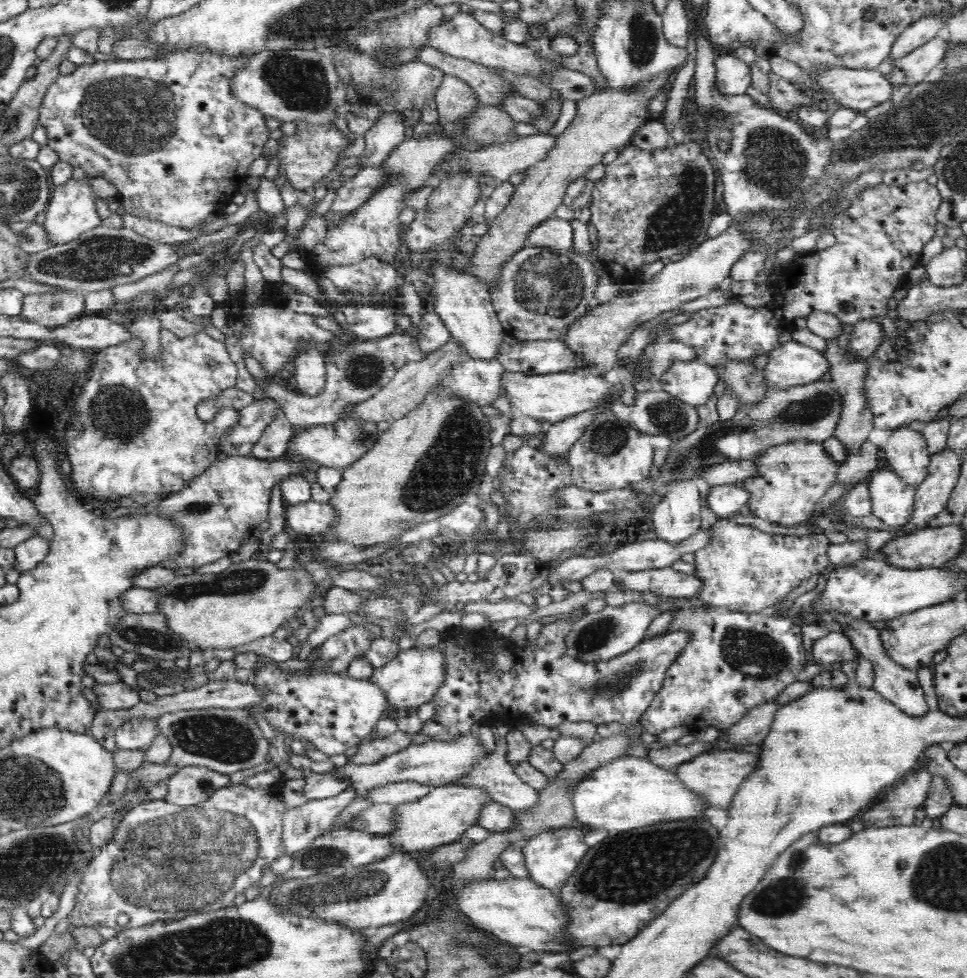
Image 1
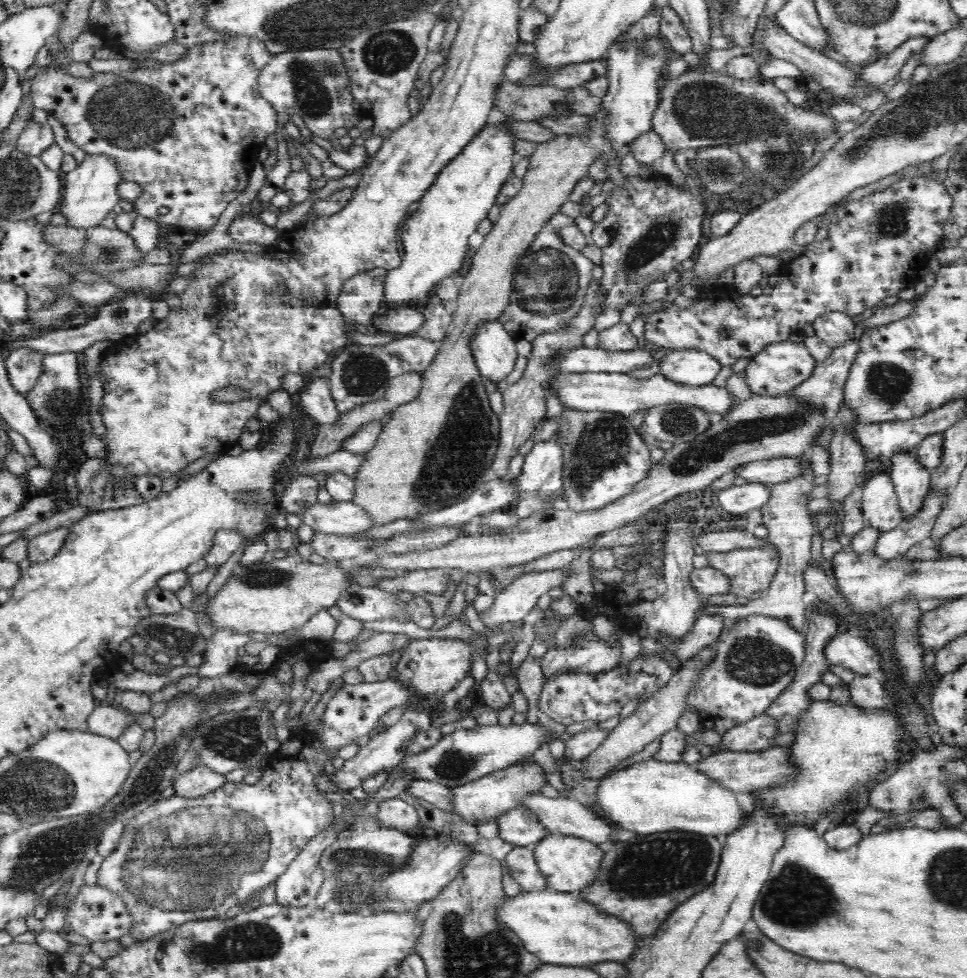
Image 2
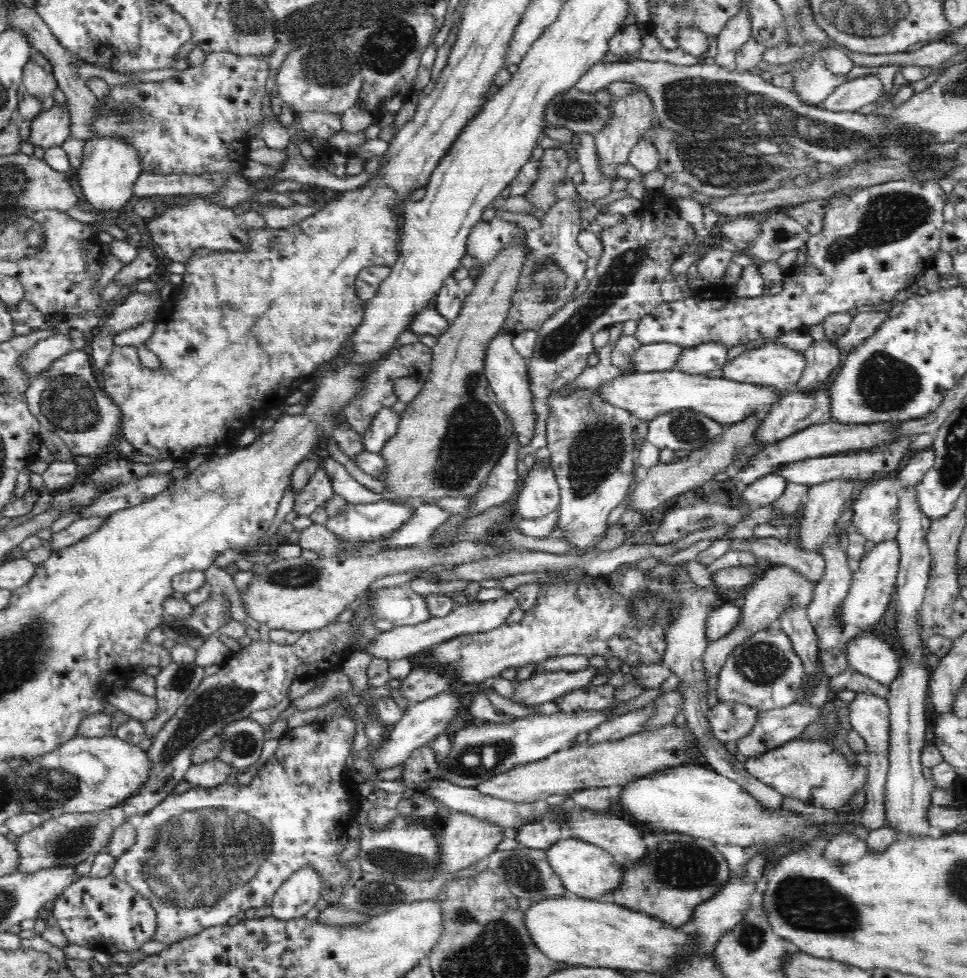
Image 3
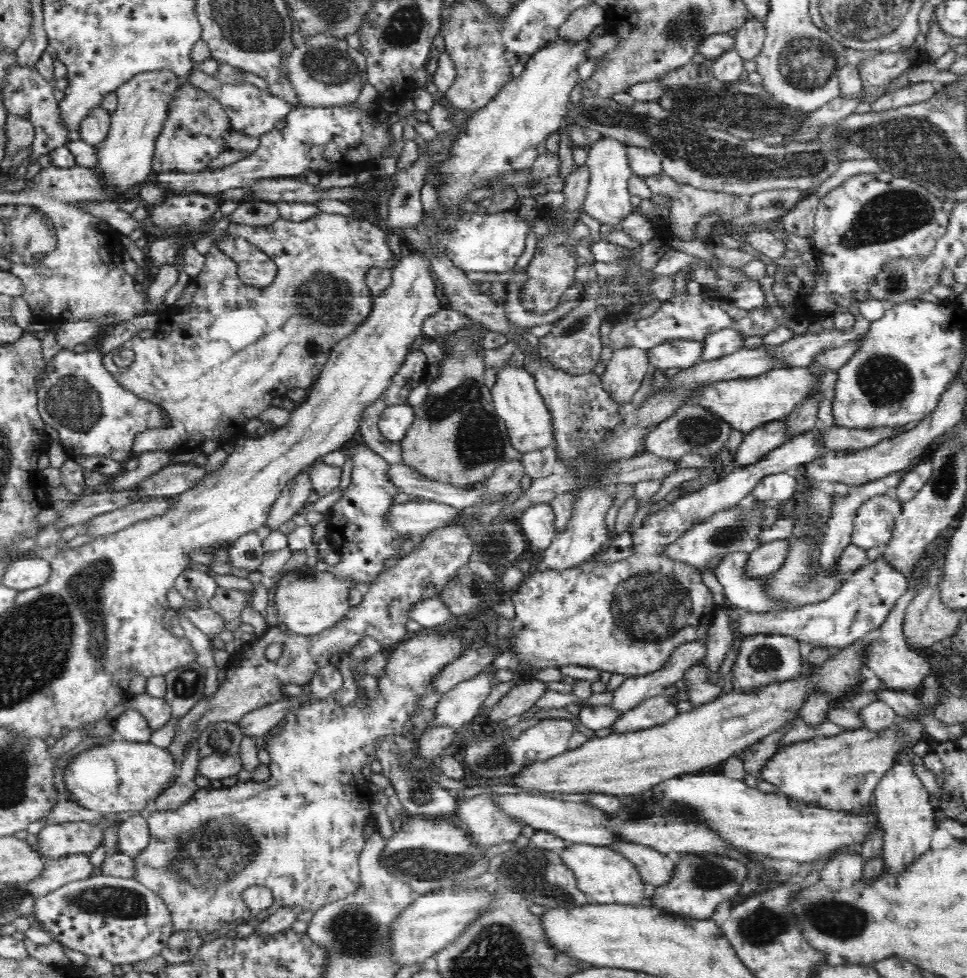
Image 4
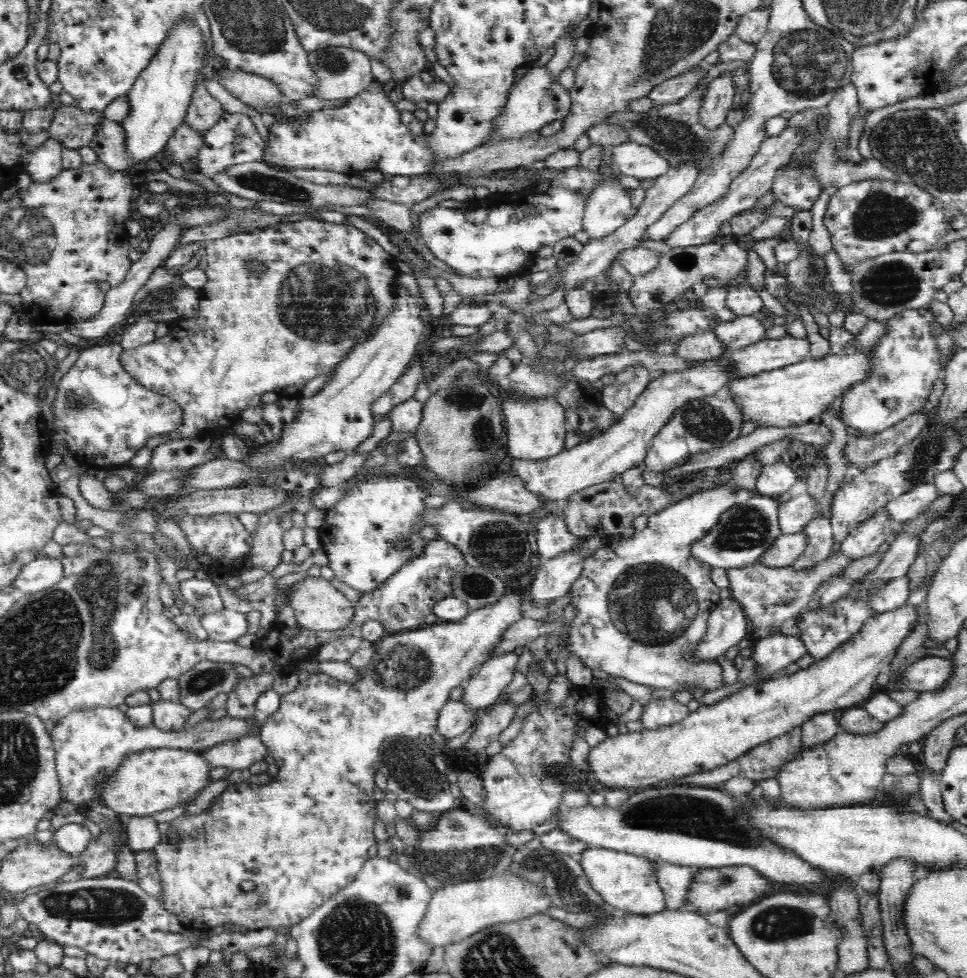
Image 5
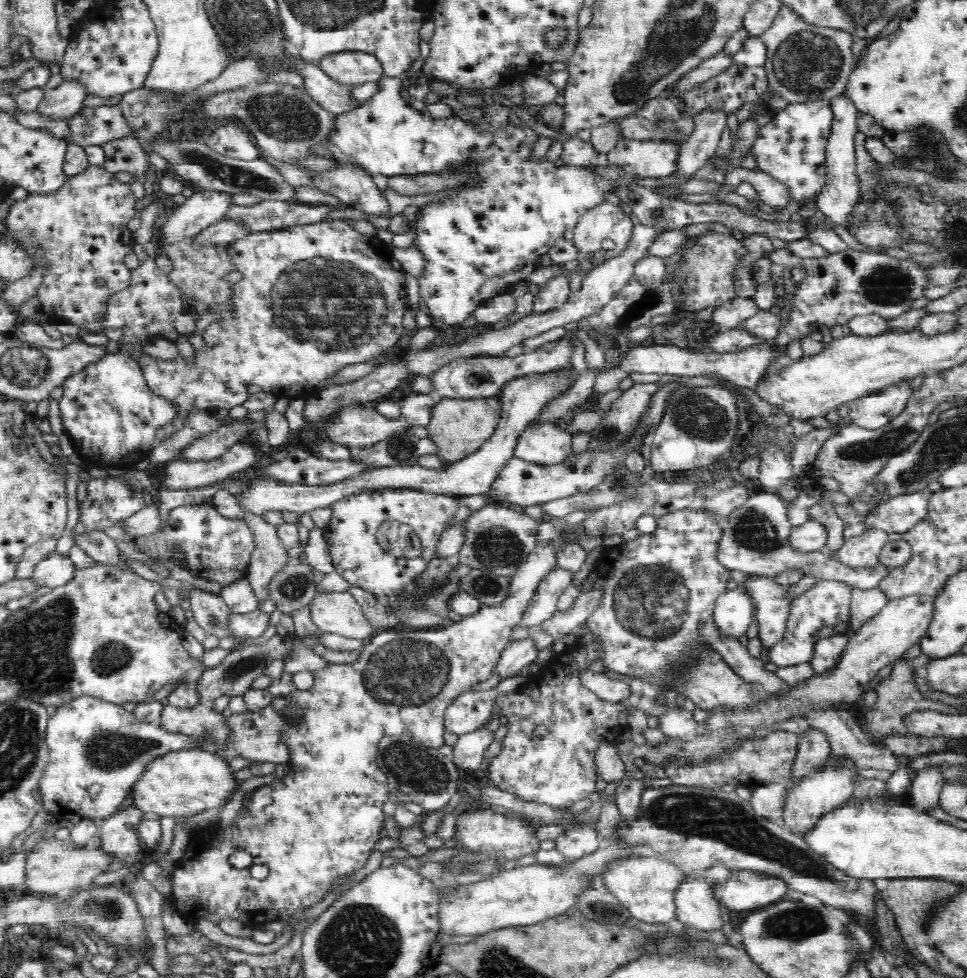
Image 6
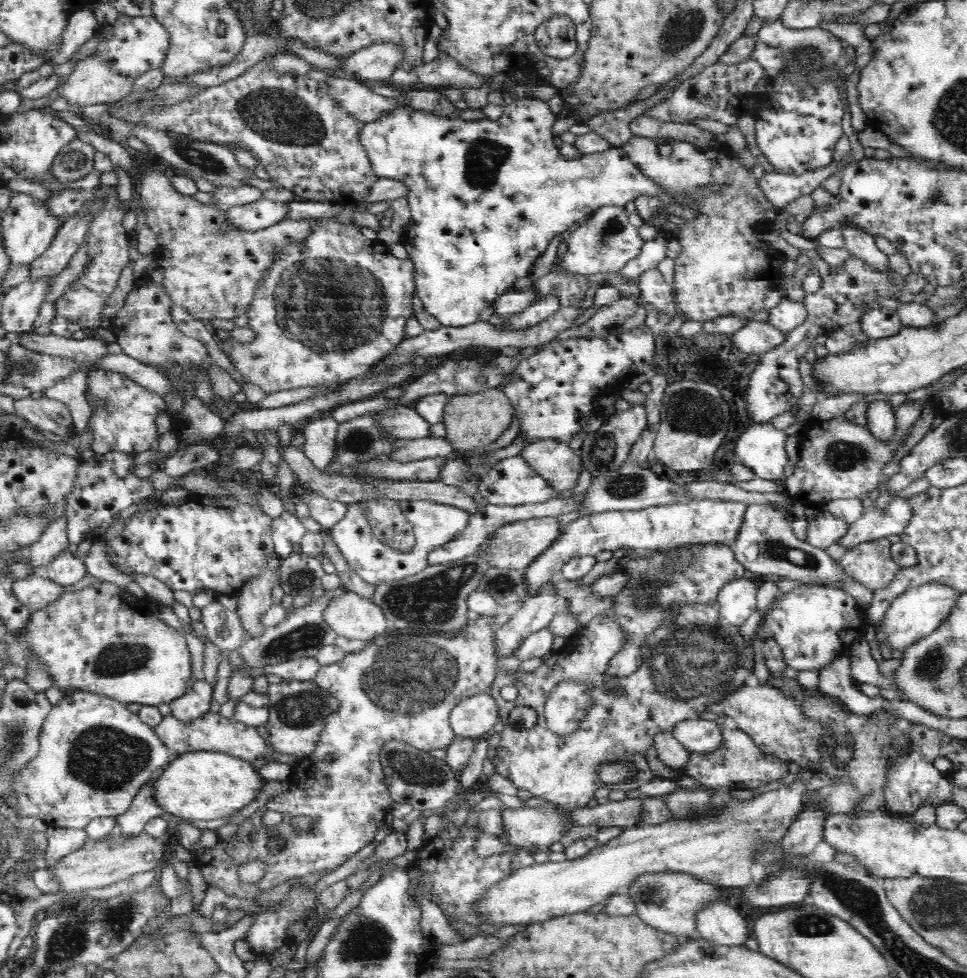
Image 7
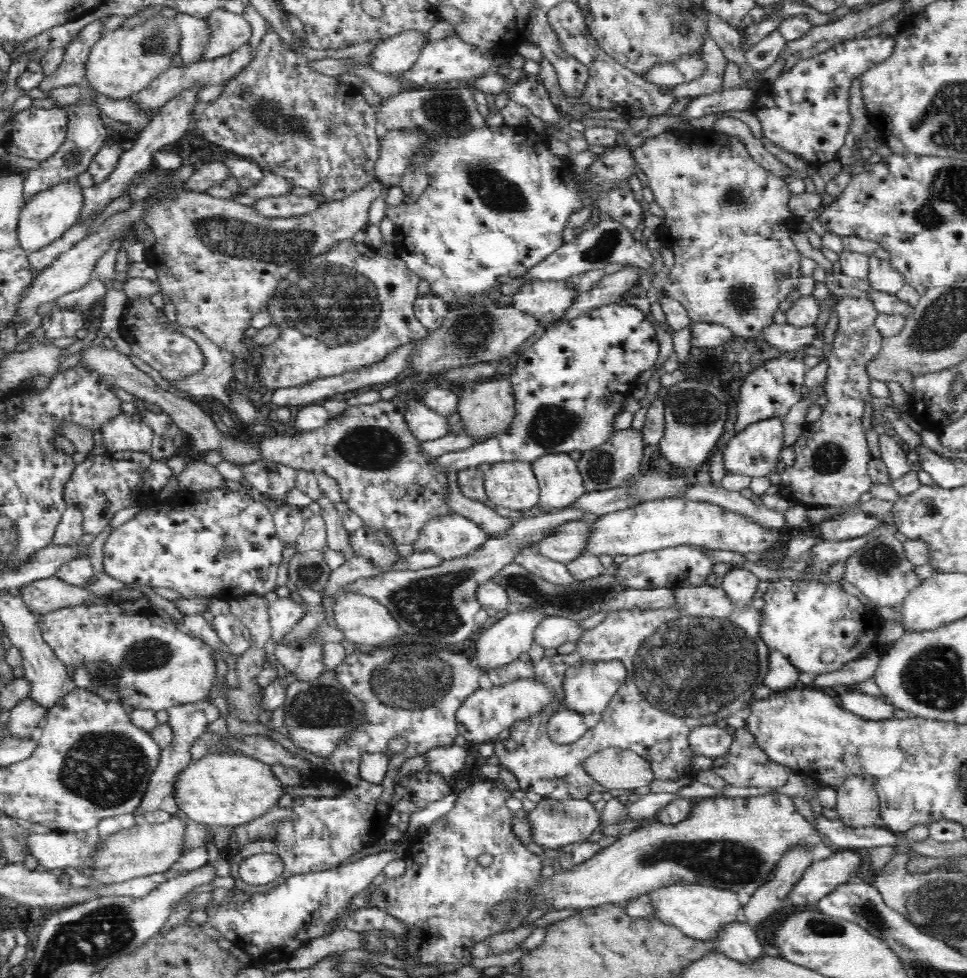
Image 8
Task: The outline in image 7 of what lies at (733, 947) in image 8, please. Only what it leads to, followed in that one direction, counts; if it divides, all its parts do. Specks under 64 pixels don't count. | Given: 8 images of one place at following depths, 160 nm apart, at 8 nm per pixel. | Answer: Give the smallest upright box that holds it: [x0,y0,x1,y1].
[696,901,752,947]

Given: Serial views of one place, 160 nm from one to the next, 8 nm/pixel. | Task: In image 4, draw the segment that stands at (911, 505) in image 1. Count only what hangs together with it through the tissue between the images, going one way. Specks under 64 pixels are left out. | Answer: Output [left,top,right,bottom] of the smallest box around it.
[851,491,902,549]

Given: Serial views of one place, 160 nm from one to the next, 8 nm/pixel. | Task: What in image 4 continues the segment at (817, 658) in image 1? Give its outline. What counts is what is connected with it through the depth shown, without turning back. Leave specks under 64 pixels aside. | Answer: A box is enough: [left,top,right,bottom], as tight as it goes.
[866,576,932,692]

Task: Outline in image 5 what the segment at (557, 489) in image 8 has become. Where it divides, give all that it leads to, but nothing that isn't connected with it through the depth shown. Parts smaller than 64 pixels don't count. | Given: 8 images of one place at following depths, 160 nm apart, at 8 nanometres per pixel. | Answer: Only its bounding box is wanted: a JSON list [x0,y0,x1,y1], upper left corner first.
[496,383,566,461]

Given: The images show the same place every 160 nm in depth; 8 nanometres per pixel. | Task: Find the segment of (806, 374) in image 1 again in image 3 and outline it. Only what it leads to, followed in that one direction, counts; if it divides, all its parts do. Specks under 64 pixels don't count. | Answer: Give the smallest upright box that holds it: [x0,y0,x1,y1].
[723,341,805,394]

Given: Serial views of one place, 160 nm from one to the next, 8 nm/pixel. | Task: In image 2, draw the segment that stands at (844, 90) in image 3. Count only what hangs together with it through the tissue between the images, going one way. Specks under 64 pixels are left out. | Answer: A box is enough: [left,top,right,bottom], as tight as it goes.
[859,34,929,87]

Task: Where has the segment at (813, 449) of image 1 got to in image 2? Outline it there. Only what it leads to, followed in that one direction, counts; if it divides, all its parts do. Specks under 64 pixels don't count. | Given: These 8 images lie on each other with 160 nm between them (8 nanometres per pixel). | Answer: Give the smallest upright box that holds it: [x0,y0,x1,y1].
[701,457,817,633]

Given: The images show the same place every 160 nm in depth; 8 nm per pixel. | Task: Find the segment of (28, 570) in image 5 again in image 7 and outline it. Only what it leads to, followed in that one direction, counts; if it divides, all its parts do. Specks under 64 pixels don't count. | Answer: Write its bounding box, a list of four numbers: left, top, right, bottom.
[43,549,86,586]

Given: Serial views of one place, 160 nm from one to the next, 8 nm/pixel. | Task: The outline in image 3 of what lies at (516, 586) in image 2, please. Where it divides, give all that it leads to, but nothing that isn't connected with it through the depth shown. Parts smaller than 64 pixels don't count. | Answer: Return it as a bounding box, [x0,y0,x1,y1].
[364,591,520,661]

